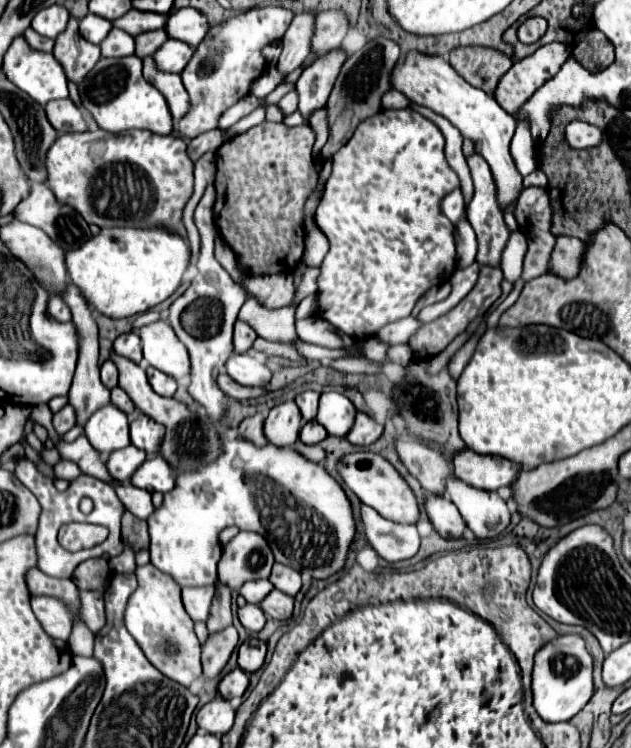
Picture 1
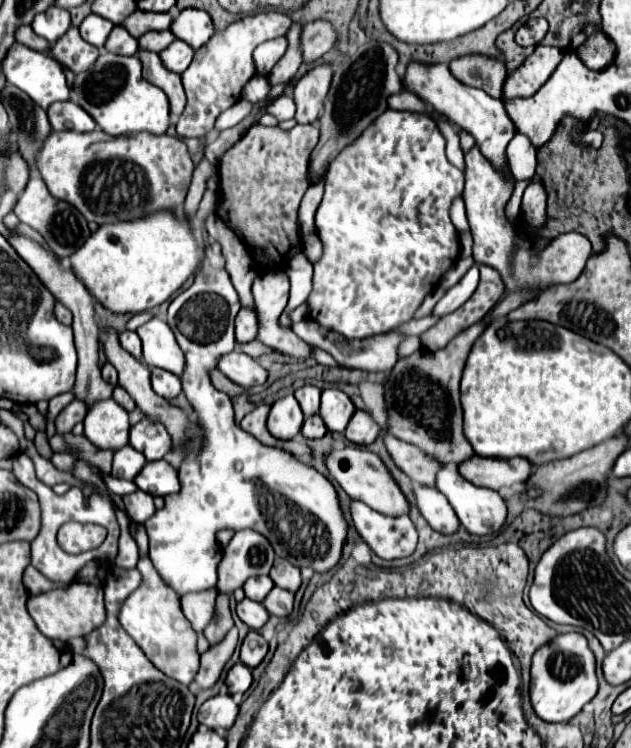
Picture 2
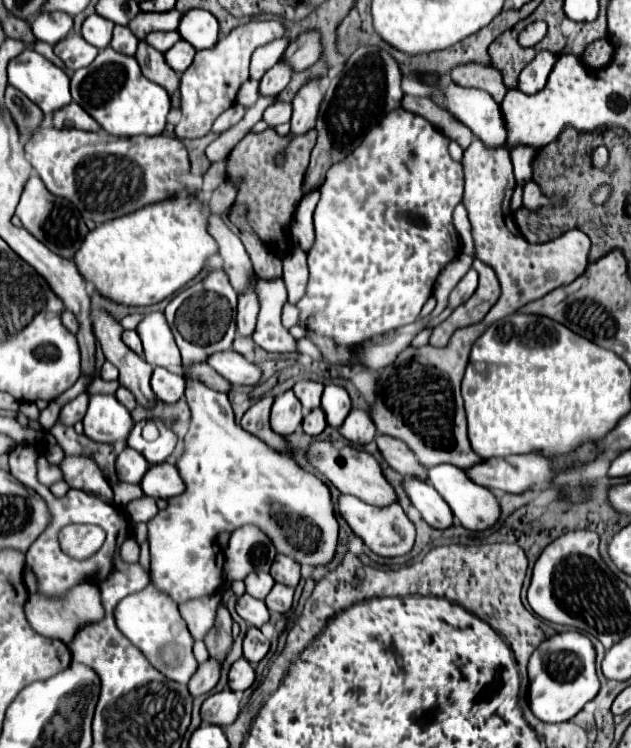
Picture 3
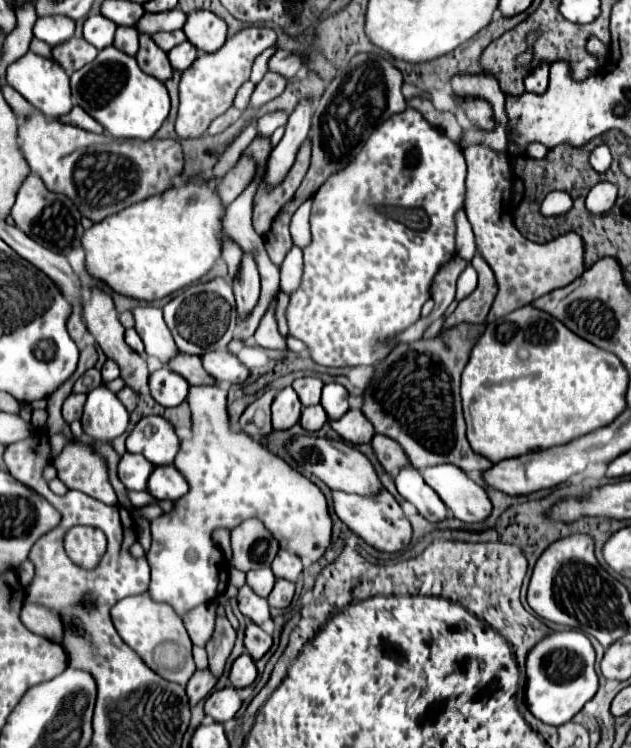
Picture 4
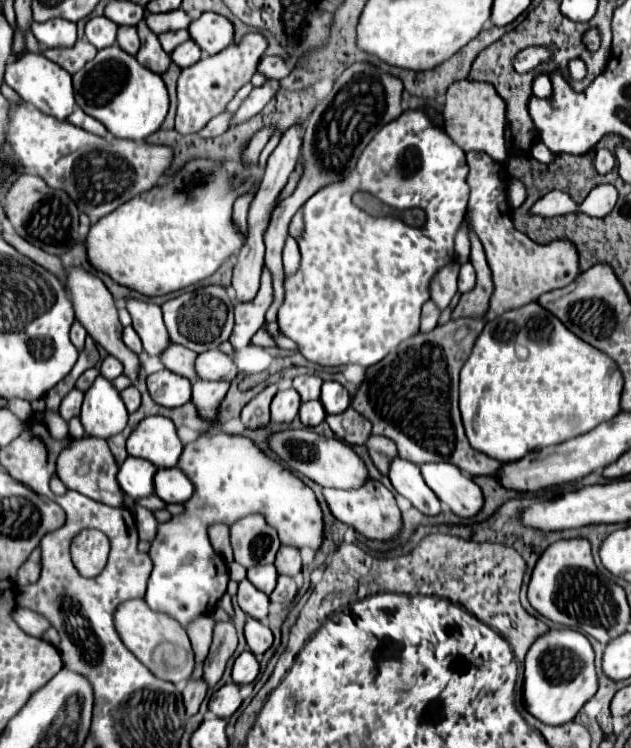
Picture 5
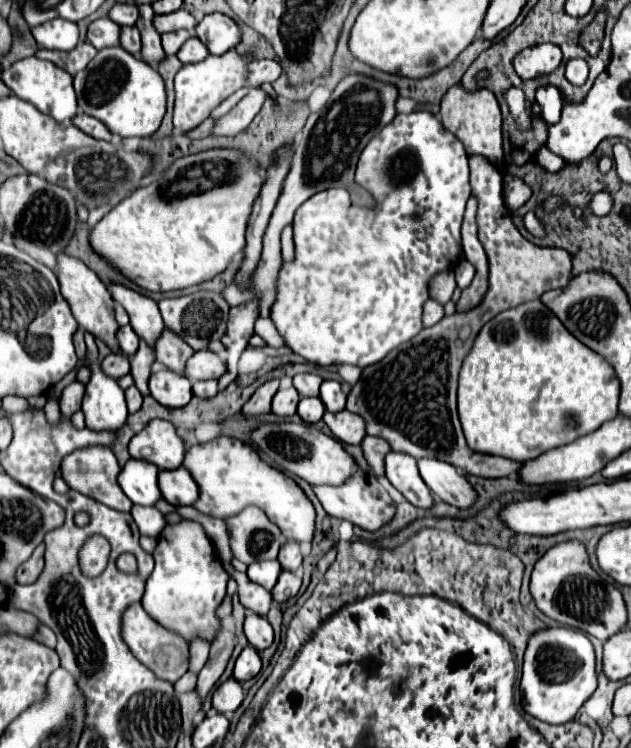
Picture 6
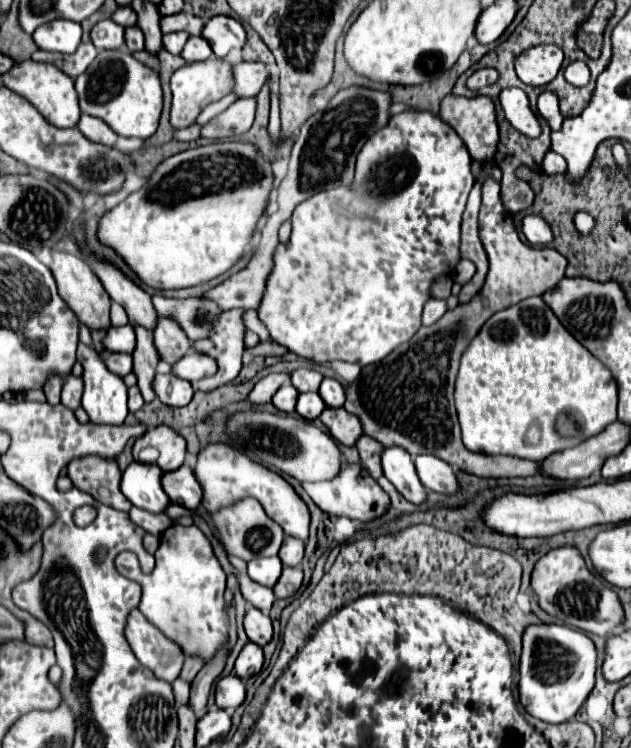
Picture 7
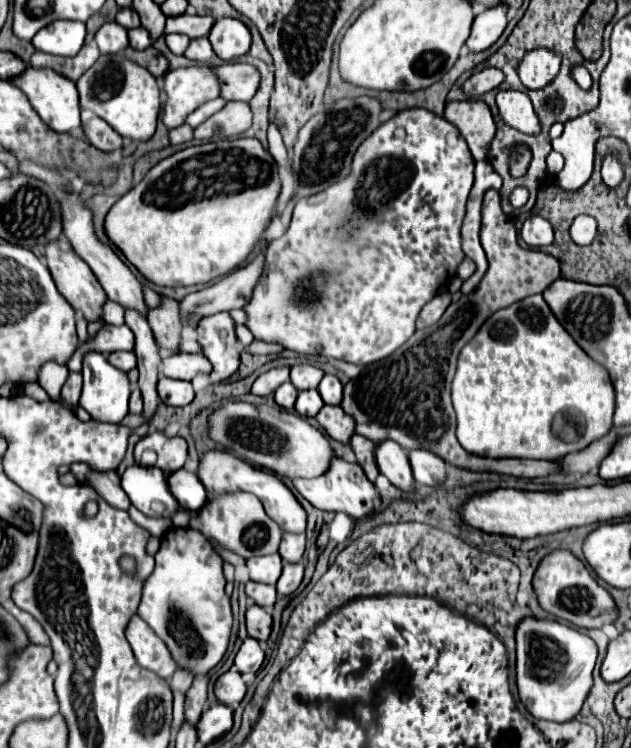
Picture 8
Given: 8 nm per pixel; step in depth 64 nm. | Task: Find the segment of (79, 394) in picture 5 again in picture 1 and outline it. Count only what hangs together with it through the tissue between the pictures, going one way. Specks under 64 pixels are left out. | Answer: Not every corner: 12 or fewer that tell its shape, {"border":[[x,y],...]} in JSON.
{"border":[[66,404],[52,424],[60,436],[76,424],[76,410]]}

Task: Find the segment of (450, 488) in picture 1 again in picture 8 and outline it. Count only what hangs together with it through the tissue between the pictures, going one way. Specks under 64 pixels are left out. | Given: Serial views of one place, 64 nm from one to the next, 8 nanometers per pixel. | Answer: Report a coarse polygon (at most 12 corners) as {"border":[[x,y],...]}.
{"border":[[408,450],[414,480],[444,482],[446,462],[434,452]]}

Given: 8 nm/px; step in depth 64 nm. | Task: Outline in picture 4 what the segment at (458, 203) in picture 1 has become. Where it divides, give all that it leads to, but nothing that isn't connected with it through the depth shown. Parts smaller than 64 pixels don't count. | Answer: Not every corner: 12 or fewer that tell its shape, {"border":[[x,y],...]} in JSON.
{"border":[[456,216],[456,252],[470,262],[476,252],[472,226]]}

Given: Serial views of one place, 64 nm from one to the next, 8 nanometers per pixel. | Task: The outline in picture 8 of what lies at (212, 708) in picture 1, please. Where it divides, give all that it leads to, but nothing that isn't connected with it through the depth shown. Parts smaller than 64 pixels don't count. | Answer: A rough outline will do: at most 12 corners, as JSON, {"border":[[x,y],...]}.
{"border":[[234,666],[216,680],[214,694],[222,704],[236,706],[246,694]]}

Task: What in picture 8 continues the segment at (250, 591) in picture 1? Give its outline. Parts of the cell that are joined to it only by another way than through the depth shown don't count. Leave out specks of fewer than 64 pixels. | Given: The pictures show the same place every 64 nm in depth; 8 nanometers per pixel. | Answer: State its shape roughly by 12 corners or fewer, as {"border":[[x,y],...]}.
{"border":[[278,554],[246,560],[250,580],[276,584],[282,574]]}

